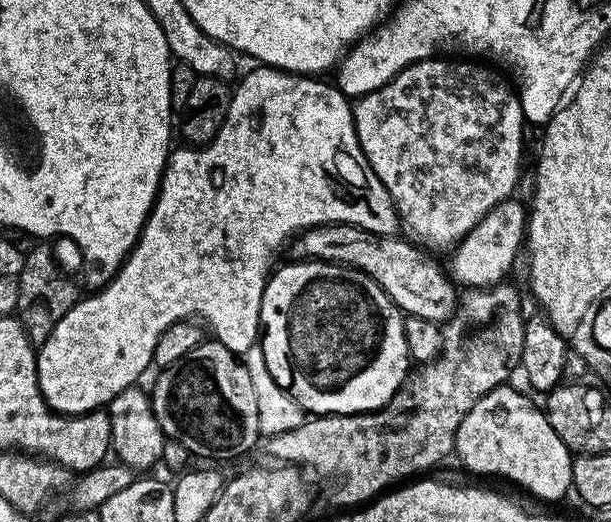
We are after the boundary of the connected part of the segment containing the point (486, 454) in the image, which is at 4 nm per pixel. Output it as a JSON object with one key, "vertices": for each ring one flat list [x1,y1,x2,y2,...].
{"vertices":[[507,383,493,389,488,395,484,395,464,415,464,423,456,431,454,440,454,453,462,460,466,469,474,473,483,473,486,477,503,477,522,489,527,489,534,497,542,501,558,501,567,492,571,492,572,467,574,466,570,449,556,431,552,431,552,423,548,423,545,412,538,409,518,389,513,389,513,384]]}

